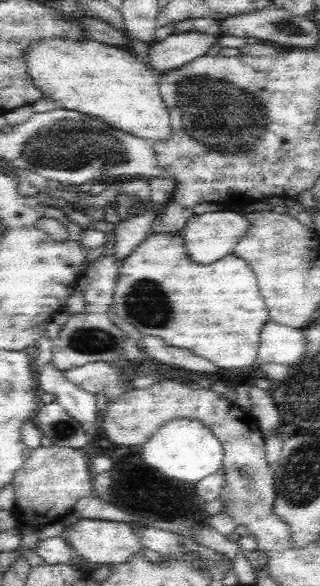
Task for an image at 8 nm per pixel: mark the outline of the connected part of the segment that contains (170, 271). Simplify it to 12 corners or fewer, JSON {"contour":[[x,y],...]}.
{"contour":[[151,234],[116,319],[226,370],[270,320],[248,262],[210,266]]}

